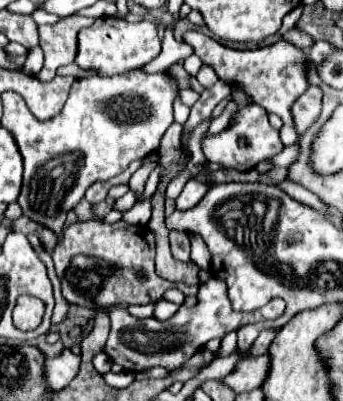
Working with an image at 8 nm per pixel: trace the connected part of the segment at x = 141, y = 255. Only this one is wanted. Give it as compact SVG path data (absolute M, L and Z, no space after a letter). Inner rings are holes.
M87 220L87 222L75 222L71 226L65 228L63 238L57 242L57 254L53 254L53 262L57 268L57 274L63 282L63 296L67 298L69 304L77 304L77 306L85 306L85 308L109 308L109 306L131 306L131 304L153 304L157 302L165 290L169 288L179 288L183 294L197 294L199 286L187 286L183 282L169 282L163 280L155 274L155 236L147 226L133 226L127 224L123 220L115 222L115 224L105 224L101 220ZM75 256L87 256L95 260L95 266L83 268L83 270L67 270L71 266L71 260ZM145 268L147 280L141 282L139 278L135 278L135 272Z

